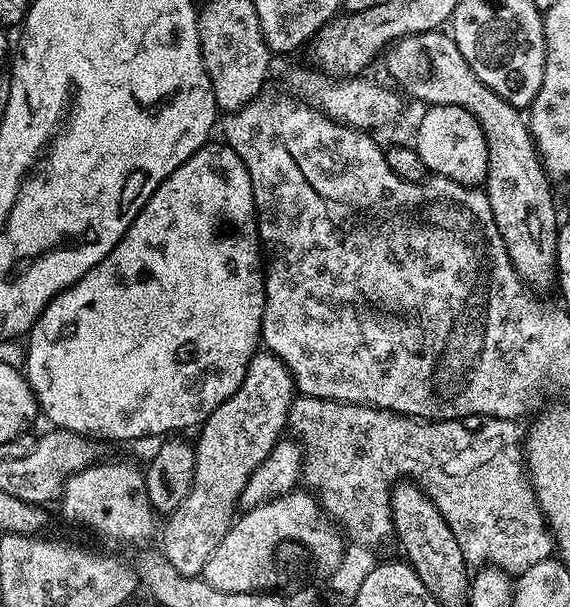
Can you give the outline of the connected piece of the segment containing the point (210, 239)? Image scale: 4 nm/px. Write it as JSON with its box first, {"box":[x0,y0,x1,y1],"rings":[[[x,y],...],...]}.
{"box":[23,143,265,440],"rings":[[[206,143],[187,162],[183,162],[151,194],[140,214],[133,219],[123,238],[81,280],[73,287],[65,288],[51,301],[32,328],[27,333],[25,365],[23,375],[29,381],[33,395],[39,401],[40,411],[50,420],[53,428],[66,428],[80,436],[101,440],[141,440],[145,432],[154,432],[157,438],[166,434],[177,434],[180,428],[193,428],[204,425],[224,400],[231,398],[239,390],[247,374],[250,362],[259,351],[261,339],[261,319],[265,309],[265,273],[263,252],[259,247],[257,225],[253,204],[253,179],[245,161],[236,147],[228,143]]]}

